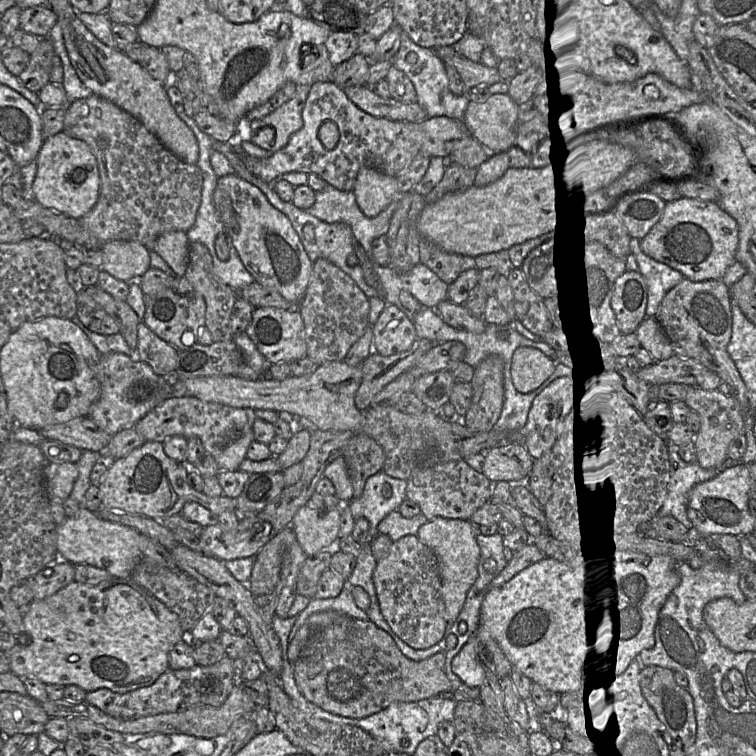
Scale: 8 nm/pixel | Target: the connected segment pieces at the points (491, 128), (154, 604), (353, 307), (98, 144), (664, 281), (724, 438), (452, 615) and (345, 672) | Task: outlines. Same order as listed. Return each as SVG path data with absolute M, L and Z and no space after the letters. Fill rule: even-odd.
M493 94L476 102L469 102L462 122L469 136L484 150L500 153L512 146L525 146L525 139L531 135L519 136L515 131L518 105L503 94Z
M113 578L97 585L72 581L66 587L42 600L33 600L24 612L23 622L26 633L31 637L31 642L26 646L18 644L9 652L10 671L20 678L36 678L44 684L76 685L87 693L106 688L115 693L124 694L150 686L169 669L170 651L185 637L185 631L180 625L178 616L148 589L136 584L130 578Z
M318 258L312 264L310 281L306 294L299 304L299 312L304 322L307 357L318 365L344 360L351 346L358 340L369 325L368 297L350 276L324 258Z
M92 94L69 103L63 132L87 143L96 158L100 178L99 198L93 209L79 221L100 242L136 241L152 250L153 243L161 234L171 231L186 233L194 225L202 197L201 170L196 164L187 164L178 159L131 114Z
M631 238L629 248L636 259L638 272L644 277L647 286L645 315L654 317L666 293L684 279L683 275L646 256L640 249L640 239Z
M691 386L687 388L684 403L700 418L700 429L693 440L696 453L695 462L705 469L720 469L727 459L729 444L737 435L742 433L743 414L738 403L729 396Z
M435 517L423 524L416 534L417 538L437 557L447 623L453 622L458 617L467 592L477 578L480 548L475 539L476 532L478 526L469 520Z
M341 615L337 621L315 630L302 648L299 658L293 664L294 679L305 698L330 713L350 717L365 718L375 714L393 702L414 702L438 696L443 691L454 693L454 699L479 700L479 688L469 687L462 681L450 681L445 673L445 654L439 652L427 659L414 661L407 658L398 648L393 638L370 620L360 620ZM321 661L321 672L315 677L308 676L310 662Z

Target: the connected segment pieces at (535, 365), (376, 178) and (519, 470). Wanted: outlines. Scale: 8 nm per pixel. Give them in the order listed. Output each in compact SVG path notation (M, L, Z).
M521 346L513 352L509 370L515 389L520 393L529 393L551 376L555 363L541 350Z
M370 167L360 168L352 192L355 195L359 208L367 217L377 216L397 195L403 194L398 193L391 176L385 175Z
M500 443L483 453L482 474L490 481L525 482L534 458L523 444Z

